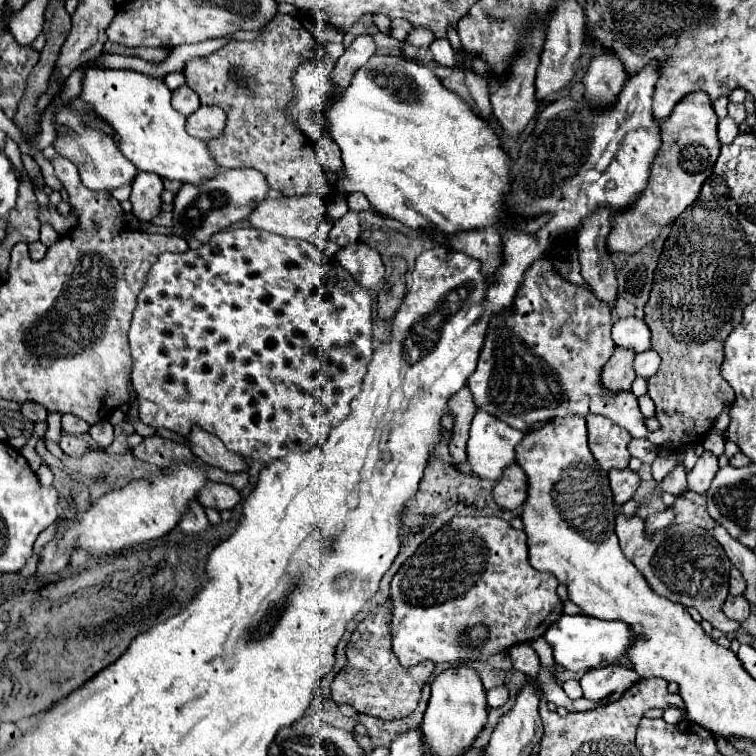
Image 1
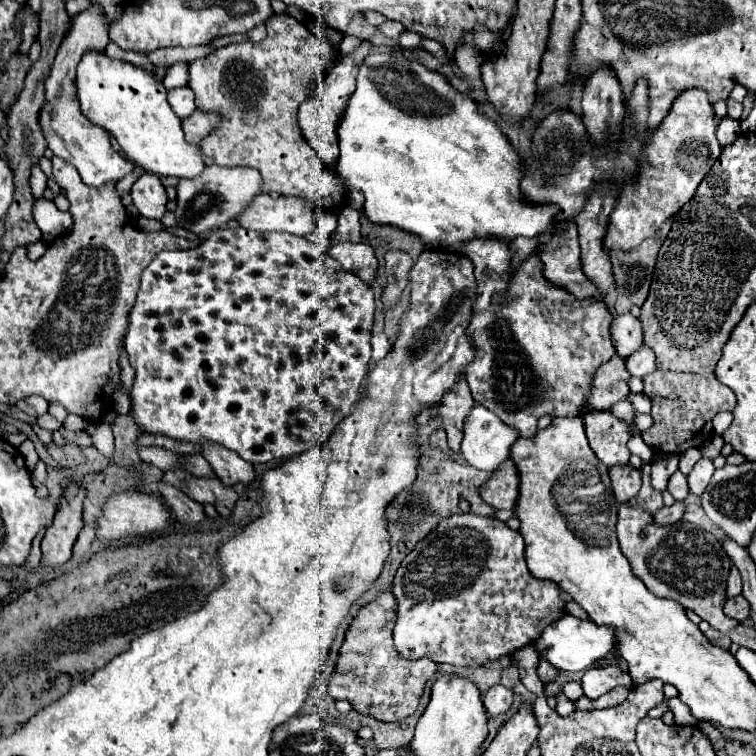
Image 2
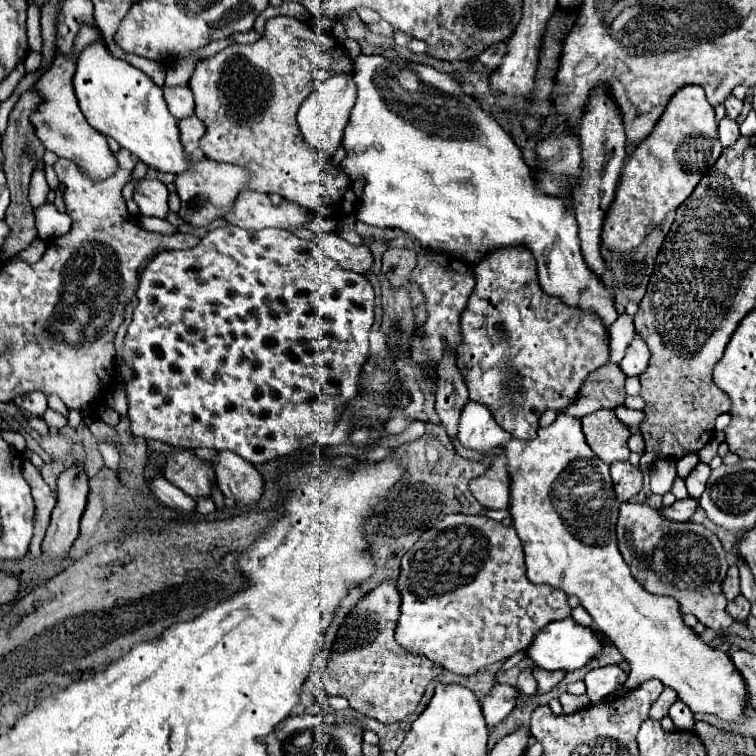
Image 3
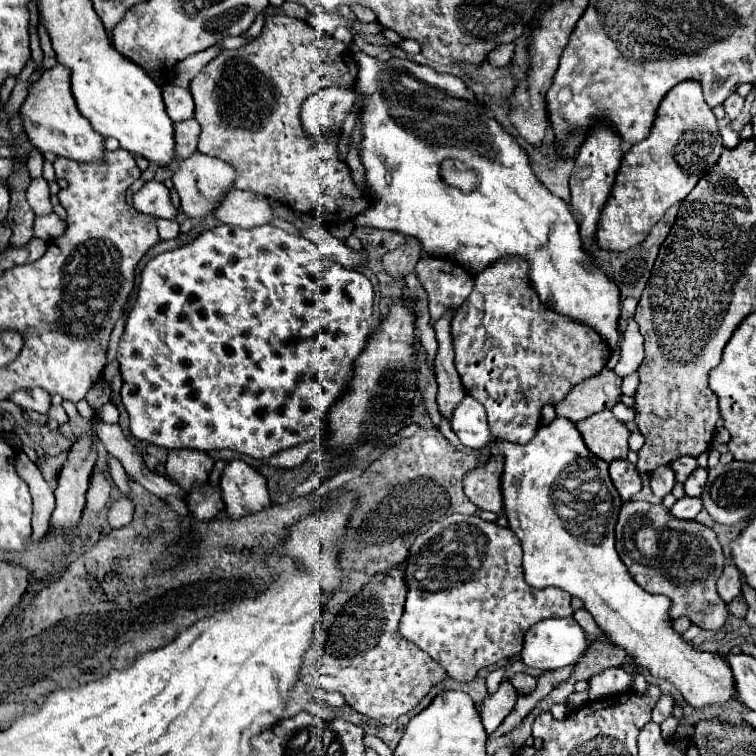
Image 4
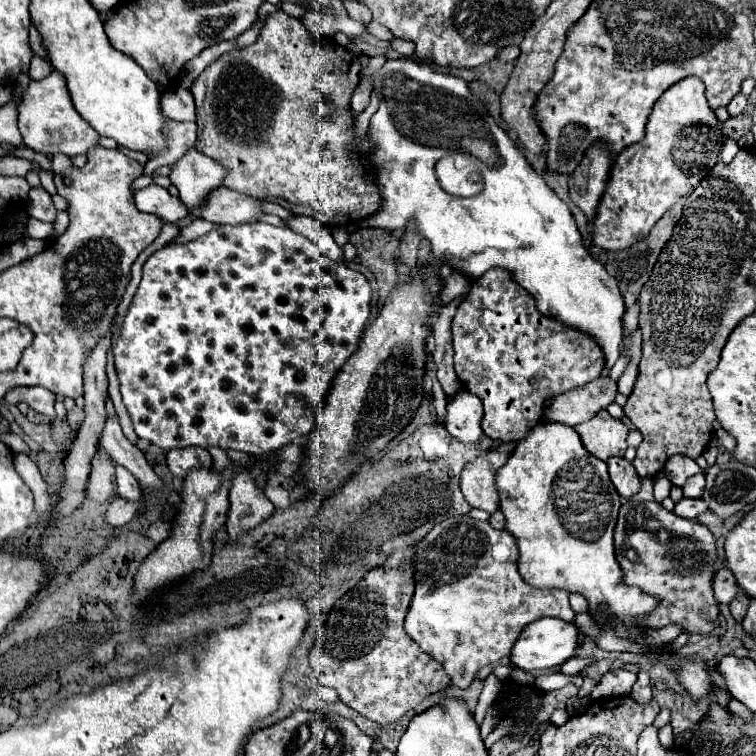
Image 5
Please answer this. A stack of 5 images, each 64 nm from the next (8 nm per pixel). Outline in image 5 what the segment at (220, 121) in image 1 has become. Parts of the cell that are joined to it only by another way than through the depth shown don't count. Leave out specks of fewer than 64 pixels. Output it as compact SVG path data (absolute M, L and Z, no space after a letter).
M168 120L168 152L164 152L164 156L152 156L144 166L144 174L152 176L156 168L176 164L190 148L194 148L196 138L198 138L196 122Z

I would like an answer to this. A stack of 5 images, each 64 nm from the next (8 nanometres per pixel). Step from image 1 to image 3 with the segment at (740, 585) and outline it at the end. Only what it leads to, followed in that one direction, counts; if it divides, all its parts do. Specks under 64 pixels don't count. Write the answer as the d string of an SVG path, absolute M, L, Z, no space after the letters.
M734 564L728 568L728 574L722 582L722 590L728 600L734 600L740 594L740 576L738 576L738 568Z

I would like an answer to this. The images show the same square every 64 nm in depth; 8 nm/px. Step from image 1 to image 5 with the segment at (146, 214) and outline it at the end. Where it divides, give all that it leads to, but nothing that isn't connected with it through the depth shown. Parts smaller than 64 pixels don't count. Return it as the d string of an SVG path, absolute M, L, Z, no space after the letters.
M150 184L142 190L138 190L134 194L134 202L140 212L154 214L154 216L168 220L168 222L178 222L188 216L188 210L180 202L180 198L170 196L168 190L158 184Z

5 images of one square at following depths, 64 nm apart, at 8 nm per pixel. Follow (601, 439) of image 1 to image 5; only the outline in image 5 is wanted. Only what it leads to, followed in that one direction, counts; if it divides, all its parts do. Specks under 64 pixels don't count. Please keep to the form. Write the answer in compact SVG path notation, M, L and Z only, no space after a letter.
M600 410L594 418L578 424L574 430L586 444L584 448L604 462L614 456L624 456L628 448L628 428L622 424L622 420L612 418L606 410Z

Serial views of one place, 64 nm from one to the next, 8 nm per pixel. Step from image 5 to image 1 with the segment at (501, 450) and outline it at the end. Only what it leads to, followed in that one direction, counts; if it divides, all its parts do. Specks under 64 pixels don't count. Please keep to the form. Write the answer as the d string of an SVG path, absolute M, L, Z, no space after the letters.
M518 464L508 466L492 492L494 492L496 504L500 504L504 510L520 512L520 508L528 498L526 472Z

